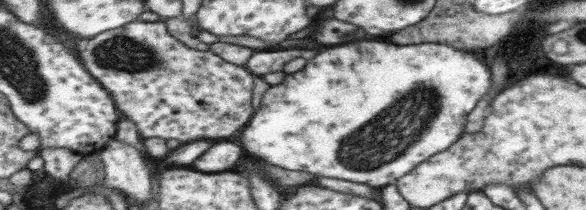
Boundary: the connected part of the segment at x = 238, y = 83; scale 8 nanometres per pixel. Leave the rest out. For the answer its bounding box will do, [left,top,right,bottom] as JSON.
[80,19,258,144]

